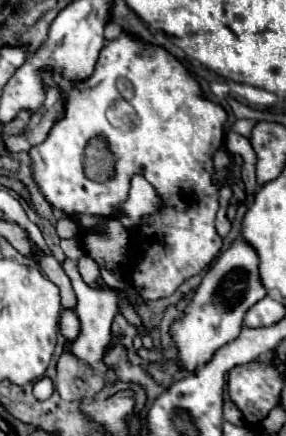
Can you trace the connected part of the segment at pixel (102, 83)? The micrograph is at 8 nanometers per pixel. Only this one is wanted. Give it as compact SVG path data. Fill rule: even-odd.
M121 33L117 39L105 43L93 75L87 81L69 87L65 99L65 117L53 125L49 137L41 145L29 151L29 157L33 161L33 177L39 183L45 199L65 215L87 213L87 215L113 217L119 215L121 205L127 201L131 179L135 175L143 175L153 185L163 205L157 213L147 215L139 221L139 227L133 233L135 261L129 261L129 265L125 265L121 273L129 277L127 283L139 293L141 299L145 301L163 299L173 295L175 289L185 279L201 273L221 249L221 237L215 231L215 213L219 209L219 189L223 185L231 185L231 179L213 181L215 167L211 153L215 153L223 145L225 121L227 113L219 105L203 97L195 77L189 75L173 55L169 55L161 47L143 47L133 37ZM125 100L131 104L139 120L139 125L135 125L129 131L113 127L105 117L105 111L111 105L120 104ZM101 135L109 139L111 151L119 155L119 171L107 183L95 183L87 179L81 165L85 145L89 143L91 137L101 137Z

